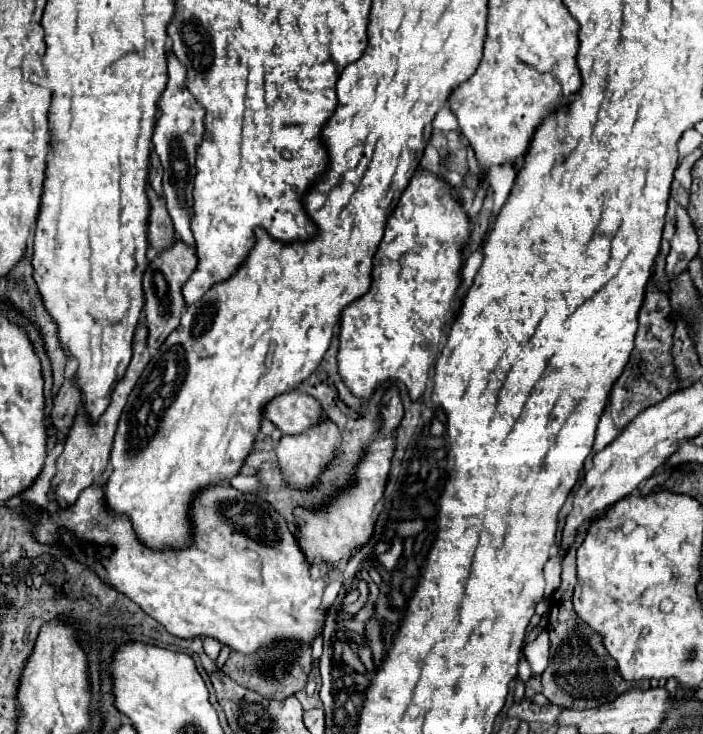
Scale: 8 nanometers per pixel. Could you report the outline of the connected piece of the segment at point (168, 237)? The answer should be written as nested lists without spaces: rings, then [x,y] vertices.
[[[152,187],[146,189],[148,201],[150,201],[150,215],[148,215],[148,241],[150,247],[154,247],[158,253],[162,249],[166,249],[168,245],[174,243],[174,227],[172,227],[172,219],[166,211],[166,205],[162,201],[162,197],[158,197],[154,193]]]

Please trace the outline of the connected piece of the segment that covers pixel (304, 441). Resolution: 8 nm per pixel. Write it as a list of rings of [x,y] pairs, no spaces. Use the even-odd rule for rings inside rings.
[[[326,417],[326,419],[322,419],[318,425],[310,427],[308,431],[300,433],[300,435],[284,435],[284,437],[280,439],[278,447],[274,449],[274,453],[276,453],[276,457],[278,457],[278,463],[280,463],[280,467],[282,467],[284,477],[286,477],[292,485],[304,489],[306,485],[310,485],[310,483],[316,479],[316,475],[320,475],[320,473],[326,469],[326,463],[332,461],[338,445],[340,445],[340,431],[338,431],[336,423]]]

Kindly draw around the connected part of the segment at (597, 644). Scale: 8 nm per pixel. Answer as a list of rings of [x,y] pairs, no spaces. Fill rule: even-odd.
[[[582,527],[566,551],[562,561],[562,583],[554,591],[550,599],[550,613],[548,613],[548,635],[550,635],[550,665],[542,673],[542,695],[564,709],[592,709],[602,703],[610,703],[628,691],[630,687],[648,689],[650,681],[626,681],[618,673],[616,661],[608,655],[602,645],[602,635],[592,631],[582,619],[578,619],[574,605],[572,605],[572,591],[576,585],[576,549],[586,537],[586,527]]]

